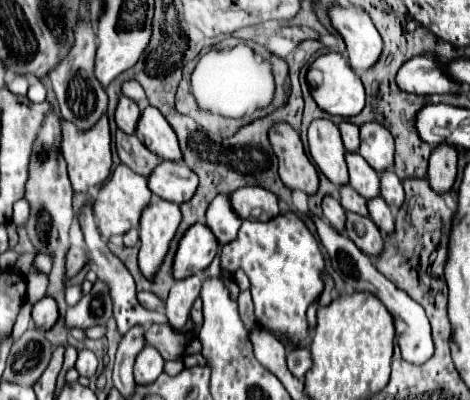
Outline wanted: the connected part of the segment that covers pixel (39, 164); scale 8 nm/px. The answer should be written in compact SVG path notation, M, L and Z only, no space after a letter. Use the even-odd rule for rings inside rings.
M48 88L46 100L50 102L50 112L46 114L46 120L42 122L42 128L38 130L38 136L34 140L34 148L32 148L32 156L30 156L30 164L28 164L28 180L26 180L24 200L28 200L28 204L30 204L30 216L26 222L28 238L30 238L32 246L36 248L36 252L44 252L44 254L52 256L52 272L48 276L46 296L50 296L58 302L58 314L60 316L58 316L54 328L50 328L44 334L46 334L46 338L50 338L50 344L58 346L58 344L66 344L66 338L68 338L68 330L62 324L62 316L66 314L64 260L66 260L66 252L70 248L68 228L72 224L74 212L72 212L72 186L70 186L70 178L66 172L66 160L60 152L62 124L58 124L58 120L62 120L62 116L58 112L58 104L56 104L56 96L54 96L52 88Z

